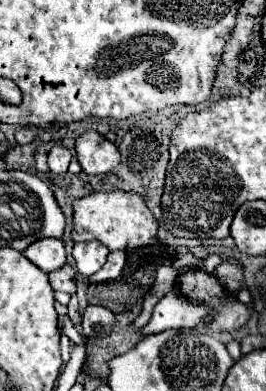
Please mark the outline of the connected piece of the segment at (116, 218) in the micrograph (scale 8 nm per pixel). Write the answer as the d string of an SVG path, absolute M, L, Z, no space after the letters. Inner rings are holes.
M127 191L91 193L87 197L75 199L73 209L75 209L73 213L73 241L75 243L101 239L101 243L105 243L111 251L135 249L135 247L155 243L159 221L147 209L143 197L137 193L127 193Z

